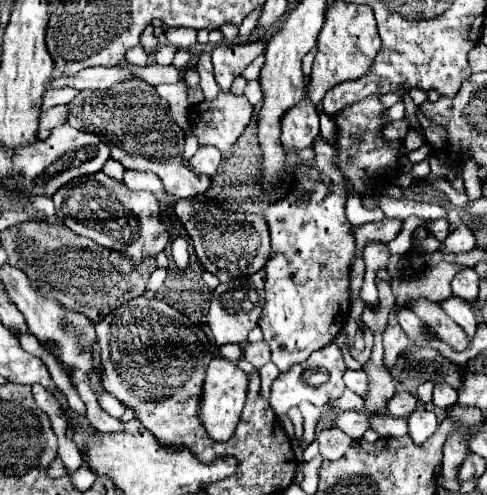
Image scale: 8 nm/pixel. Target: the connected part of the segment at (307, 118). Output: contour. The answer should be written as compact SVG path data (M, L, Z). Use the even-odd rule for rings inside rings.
M305 98L301 104L289 108L281 118L281 142L287 148L311 146L319 136L319 112L317 106Z

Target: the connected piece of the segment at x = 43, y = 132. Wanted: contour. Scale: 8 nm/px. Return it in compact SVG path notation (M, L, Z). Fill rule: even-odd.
M53 106L53 108L47 108L41 112L41 118L39 118L39 138L49 138L51 130L55 126L61 126L67 122L67 116L69 116L69 108L67 106Z

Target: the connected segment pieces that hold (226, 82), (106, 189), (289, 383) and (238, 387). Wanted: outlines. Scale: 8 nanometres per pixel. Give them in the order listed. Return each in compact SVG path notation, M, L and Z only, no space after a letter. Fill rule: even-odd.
M259 38L249 44L219 44L213 48L213 66L215 66L215 80L217 84L229 92L233 80L257 58L265 52L267 40Z
M103 172L93 174L93 178L83 178L83 184L65 184L65 186L61 186L61 190L55 192L53 202L55 202L57 216L61 218L61 222L65 226L69 226L77 234L81 234L81 236L97 242L99 246L131 254L131 258L135 262L139 262L141 258L147 258L147 256L157 256L169 244L169 234L165 232L165 226L163 226L165 218L159 212L159 204L157 204L155 194L133 192L123 182L113 180L113 178L105 176Z
M331 342L329 346L321 348L319 352L313 352L303 364L293 366L293 370L279 374L275 382L271 384L271 408L277 416L283 416L291 406L299 406L303 400L309 400L315 406L325 404L329 398L337 398L345 392L343 374L347 372L347 364L343 360L343 352L337 346L337 342Z
M213 358L209 362L205 384L203 384L203 396L201 396L201 422L209 430L209 436L213 440L227 442L233 436L241 410L245 406L247 386L249 386L249 376L237 364L225 358Z

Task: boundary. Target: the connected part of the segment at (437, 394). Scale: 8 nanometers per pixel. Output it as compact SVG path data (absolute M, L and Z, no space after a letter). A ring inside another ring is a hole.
M435 384L435 388L433 388L433 406L437 406L437 408L445 408L445 406L449 406L449 404L453 404L455 400L457 400L457 388L453 388L453 386L449 386L449 384Z

